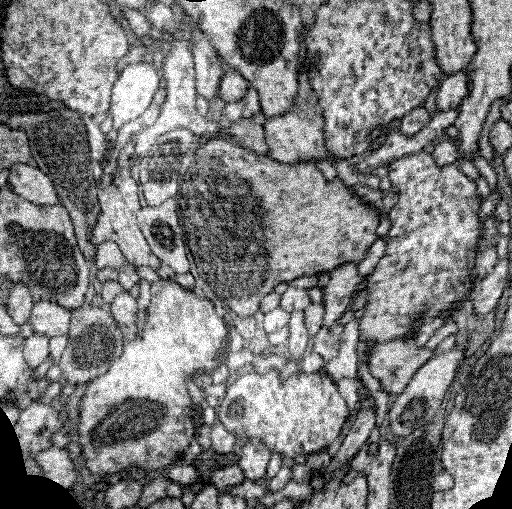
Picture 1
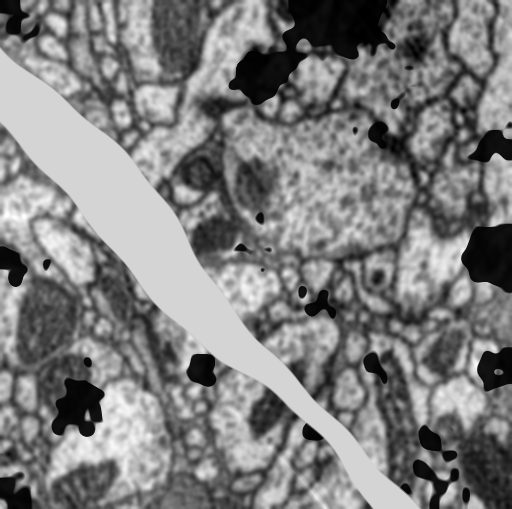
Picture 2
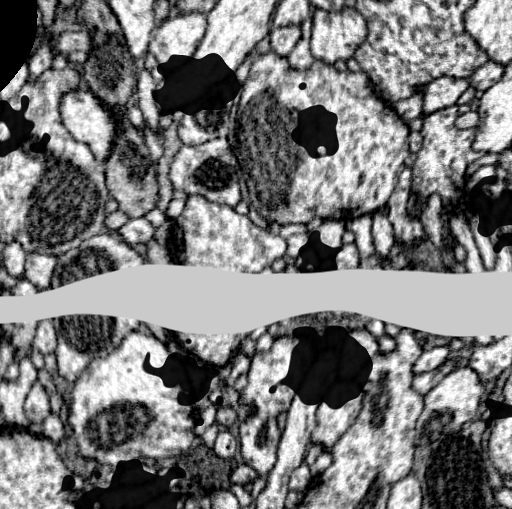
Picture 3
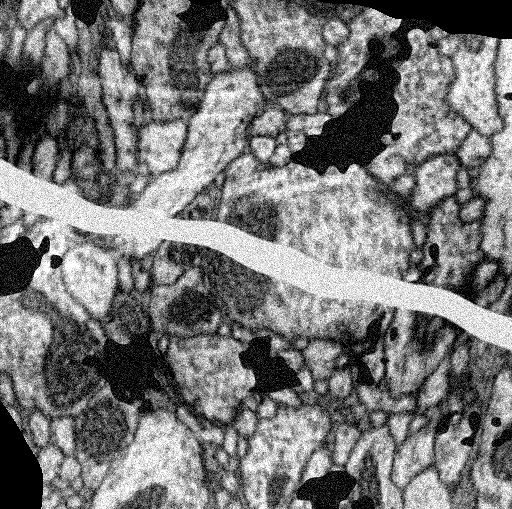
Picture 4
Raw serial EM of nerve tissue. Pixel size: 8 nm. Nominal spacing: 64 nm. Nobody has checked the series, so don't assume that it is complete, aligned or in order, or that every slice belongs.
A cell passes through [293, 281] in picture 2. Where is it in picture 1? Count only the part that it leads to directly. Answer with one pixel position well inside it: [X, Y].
[270, 302]

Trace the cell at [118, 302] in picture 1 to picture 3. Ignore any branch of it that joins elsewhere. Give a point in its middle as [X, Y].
[137, 232]

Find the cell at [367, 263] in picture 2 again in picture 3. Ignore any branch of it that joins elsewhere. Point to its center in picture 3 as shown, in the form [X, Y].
[383, 233]

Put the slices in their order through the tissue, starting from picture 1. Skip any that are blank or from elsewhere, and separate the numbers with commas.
1, 3, 4, 2

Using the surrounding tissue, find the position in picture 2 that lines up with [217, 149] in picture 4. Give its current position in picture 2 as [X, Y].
[216, 100]

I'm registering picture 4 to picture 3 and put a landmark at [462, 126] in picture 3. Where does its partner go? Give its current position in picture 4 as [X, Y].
[471, 215]

